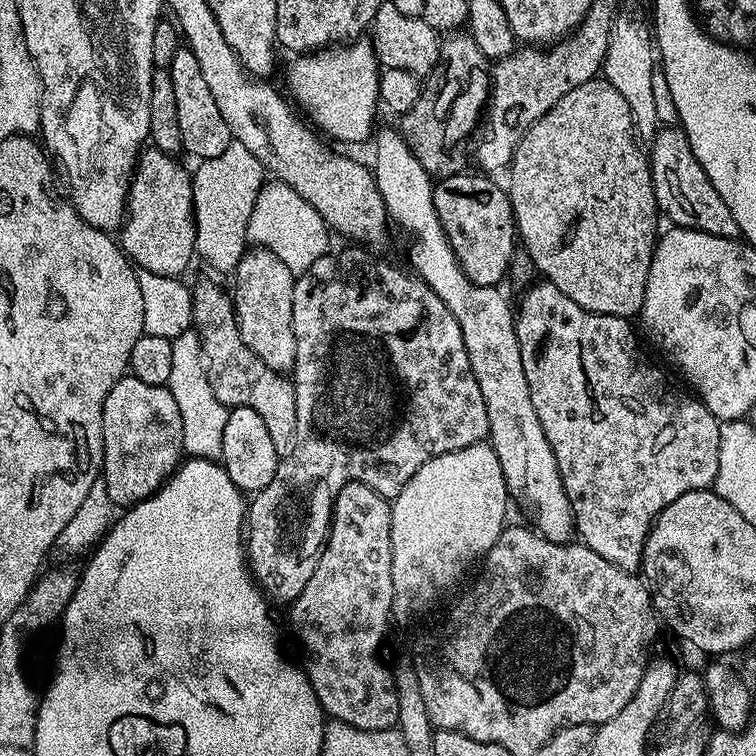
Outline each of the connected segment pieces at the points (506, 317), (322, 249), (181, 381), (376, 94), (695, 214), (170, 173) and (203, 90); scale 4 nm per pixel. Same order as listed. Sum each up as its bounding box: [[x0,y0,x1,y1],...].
[[374,127,574,544],[248,182,330,274],[167,329,229,459],[288,42,382,144],[648,126,740,239],[118,146,196,277],[167,46,234,161]]

